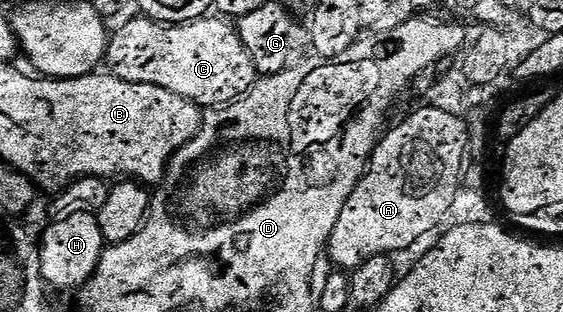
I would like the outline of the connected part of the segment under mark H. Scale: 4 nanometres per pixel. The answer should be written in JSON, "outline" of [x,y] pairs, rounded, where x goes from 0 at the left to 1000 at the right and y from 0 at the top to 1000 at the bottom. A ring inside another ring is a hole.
{"outline":[[[133,673],[108,696],[98,718],[82,731],[82,747],[71,756],[75,888],[91,926],[131,923],[144,926],[158,904],[185,804],[185,760],[176,696],[160,673]]]}

